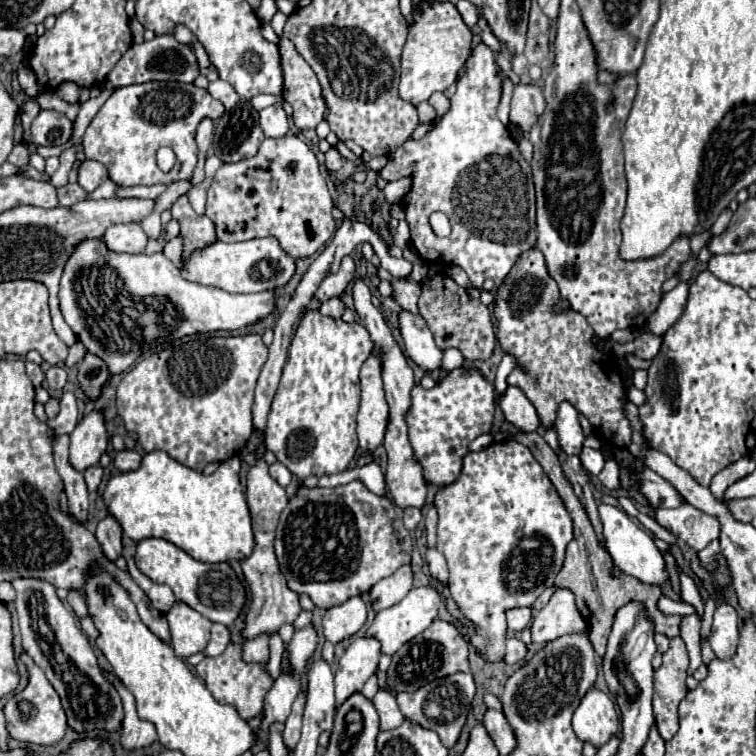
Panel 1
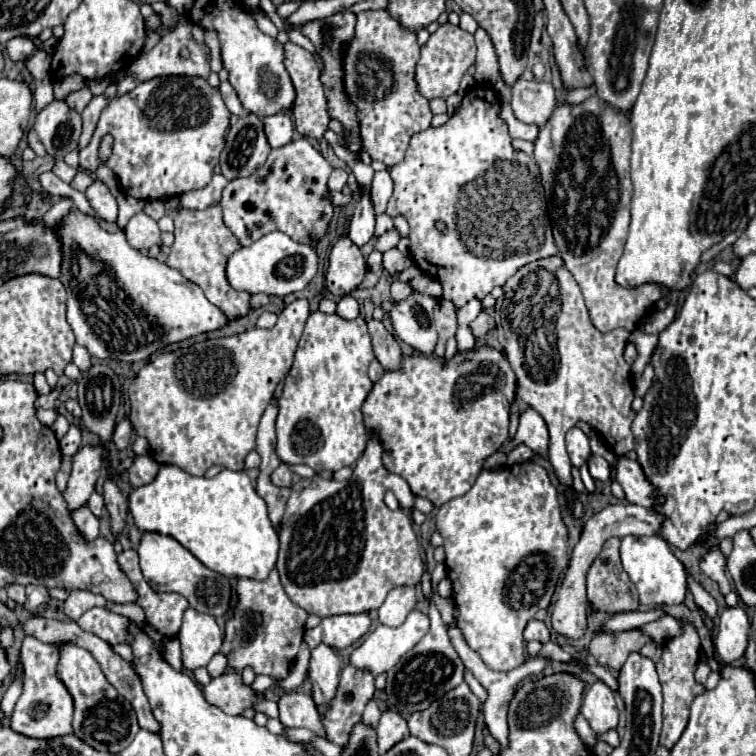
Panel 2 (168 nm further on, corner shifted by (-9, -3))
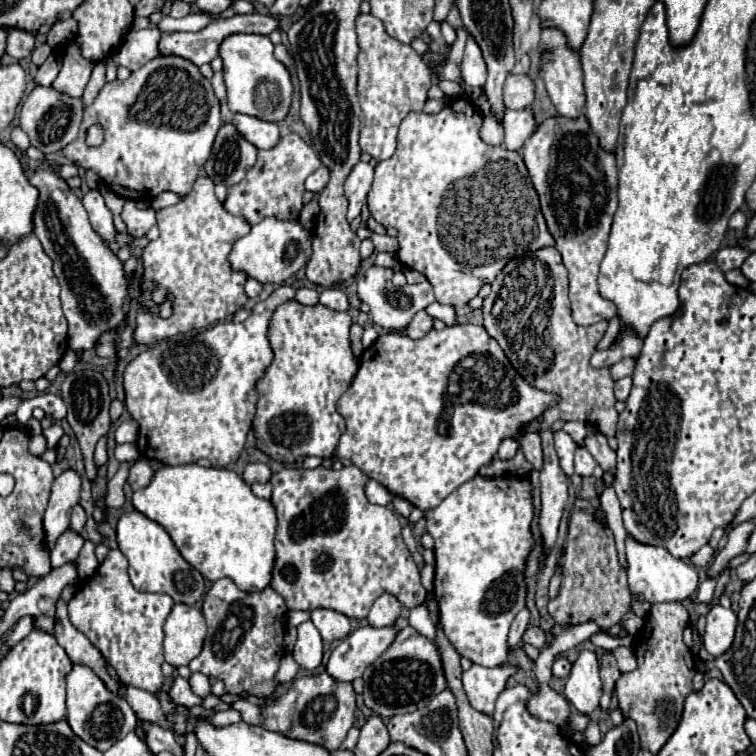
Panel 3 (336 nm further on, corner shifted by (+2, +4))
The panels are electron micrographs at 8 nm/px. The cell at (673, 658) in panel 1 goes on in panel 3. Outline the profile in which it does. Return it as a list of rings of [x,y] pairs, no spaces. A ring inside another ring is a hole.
[[[681,603],[653,605],[645,619],[645,625],[635,637],[633,651],[639,665],[635,671],[621,675],[615,685],[623,715],[637,719],[637,727],[641,731],[641,747],[653,751],[655,755],[665,745],[669,735],[673,735],[677,729],[683,711],[683,699],[693,691],[691,679],[695,675],[695,663],[691,651],[683,643],[683,629],[687,623],[689,615]]]

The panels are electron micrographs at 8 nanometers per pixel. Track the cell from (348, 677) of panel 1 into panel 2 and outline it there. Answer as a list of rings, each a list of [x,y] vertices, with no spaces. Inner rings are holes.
[[[346,666],[340,674],[338,690],[328,710],[320,714],[326,728],[326,738],[334,744],[346,746],[352,726],[362,720],[366,702],[374,696],[374,676],[354,666]]]

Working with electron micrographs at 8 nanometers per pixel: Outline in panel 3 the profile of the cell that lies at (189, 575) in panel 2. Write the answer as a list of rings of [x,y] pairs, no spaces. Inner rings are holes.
[[[139,511],[121,515],[117,523],[117,545],[121,553],[129,559],[129,577],[139,591],[165,593],[175,599],[175,603],[195,605],[205,597],[205,577],[193,569],[173,545],[169,533],[155,521],[147,519]]]

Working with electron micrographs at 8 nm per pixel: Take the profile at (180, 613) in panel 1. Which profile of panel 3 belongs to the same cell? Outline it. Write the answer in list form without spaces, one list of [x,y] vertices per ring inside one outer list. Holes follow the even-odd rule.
[[[177,603],[165,623],[165,661],[173,667],[187,665],[201,653],[205,637],[207,625],[201,609]]]

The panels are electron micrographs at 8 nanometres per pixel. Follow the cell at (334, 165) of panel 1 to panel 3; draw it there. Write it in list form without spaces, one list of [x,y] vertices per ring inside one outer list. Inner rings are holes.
[[[319,167],[315,173],[311,173],[307,177],[305,189],[307,191],[323,191],[327,183],[329,183],[329,169],[327,167]]]

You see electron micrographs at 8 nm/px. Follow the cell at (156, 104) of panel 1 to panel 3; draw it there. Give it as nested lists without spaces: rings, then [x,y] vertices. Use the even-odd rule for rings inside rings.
[[[159,55],[145,63],[139,71],[133,71],[125,81],[105,83],[93,105],[83,113],[83,123],[79,127],[79,137],[63,149],[63,155],[77,167],[93,169],[101,179],[123,199],[149,203],[163,191],[175,191],[187,195],[199,175],[199,169],[211,155],[211,145],[221,127],[219,101],[213,95],[209,79],[205,79],[199,69],[187,59],[175,55]],[[101,123],[105,129],[105,141],[99,147],[85,145],[85,131],[89,125]]]

